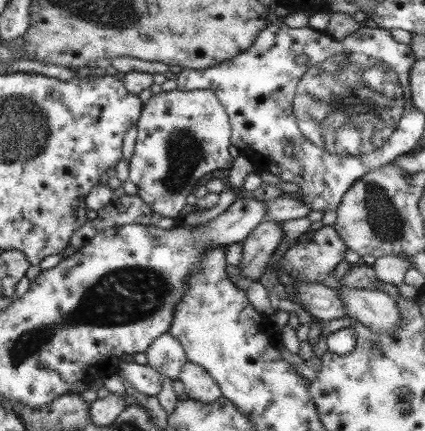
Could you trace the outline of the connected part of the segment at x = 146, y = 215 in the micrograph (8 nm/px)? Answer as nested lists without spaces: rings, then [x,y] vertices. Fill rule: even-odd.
[[[126,195],[119,198],[112,198],[106,205],[96,211],[96,216],[92,220],[86,220],[76,231],[73,231],[68,238],[67,246],[77,250],[87,244],[97,232],[121,226],[123,224],[151,225],[153,211],[137,196]]]

